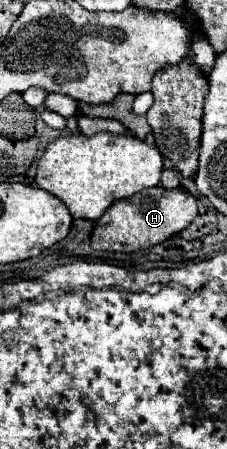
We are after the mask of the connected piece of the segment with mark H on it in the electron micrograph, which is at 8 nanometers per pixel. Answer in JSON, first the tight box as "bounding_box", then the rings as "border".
{"bounding_box":[90,186,196,252],"border":[[[162,186],[146,188],[144,192],[114,202],[94,224],[90,244],[94,250],[108,252],[134,252],[140,248],[150,248],[184,230],[196,216],[196,198],[188,190],[166,190]]]}

